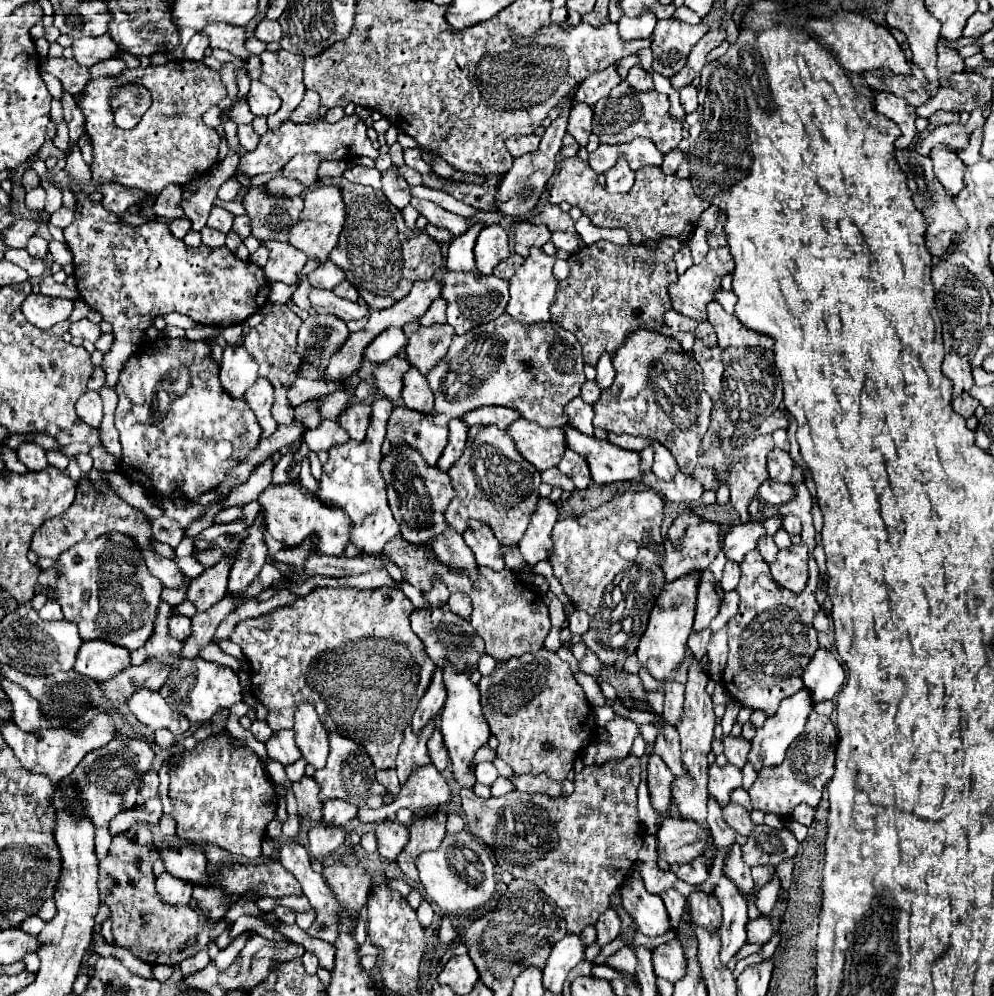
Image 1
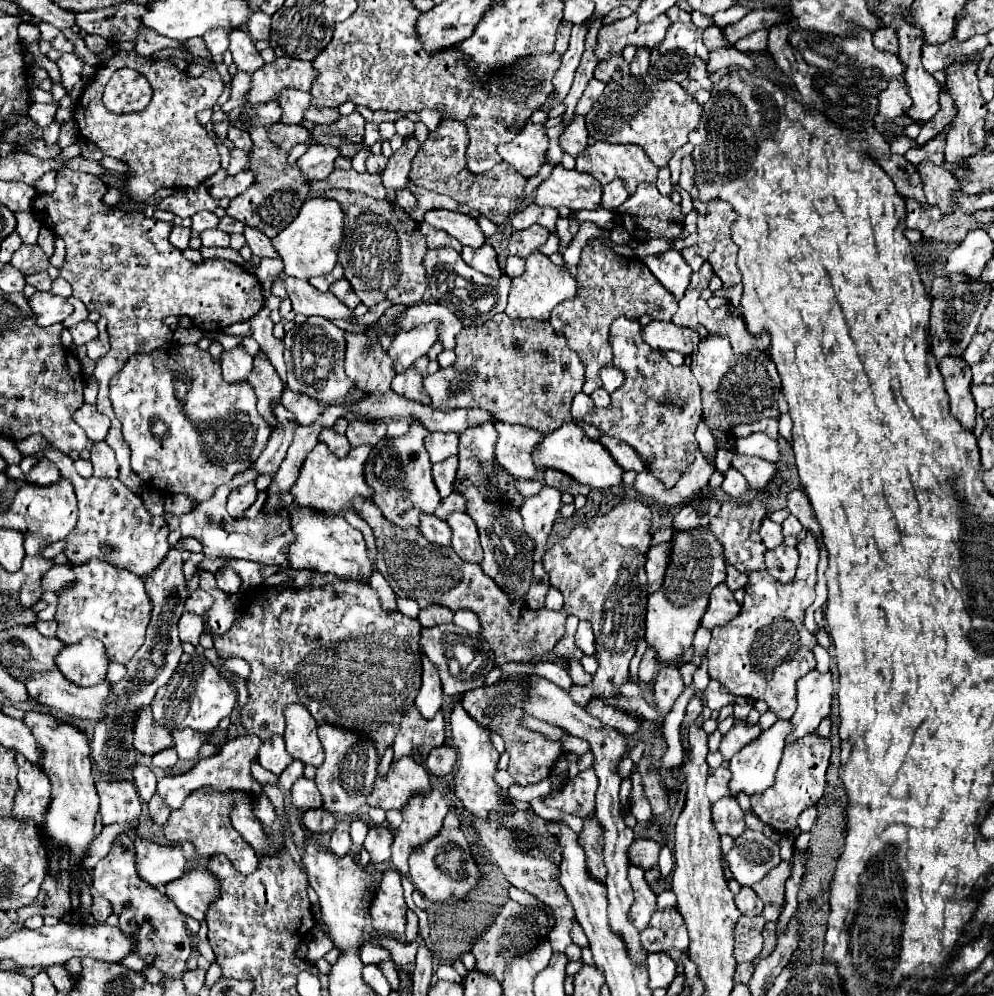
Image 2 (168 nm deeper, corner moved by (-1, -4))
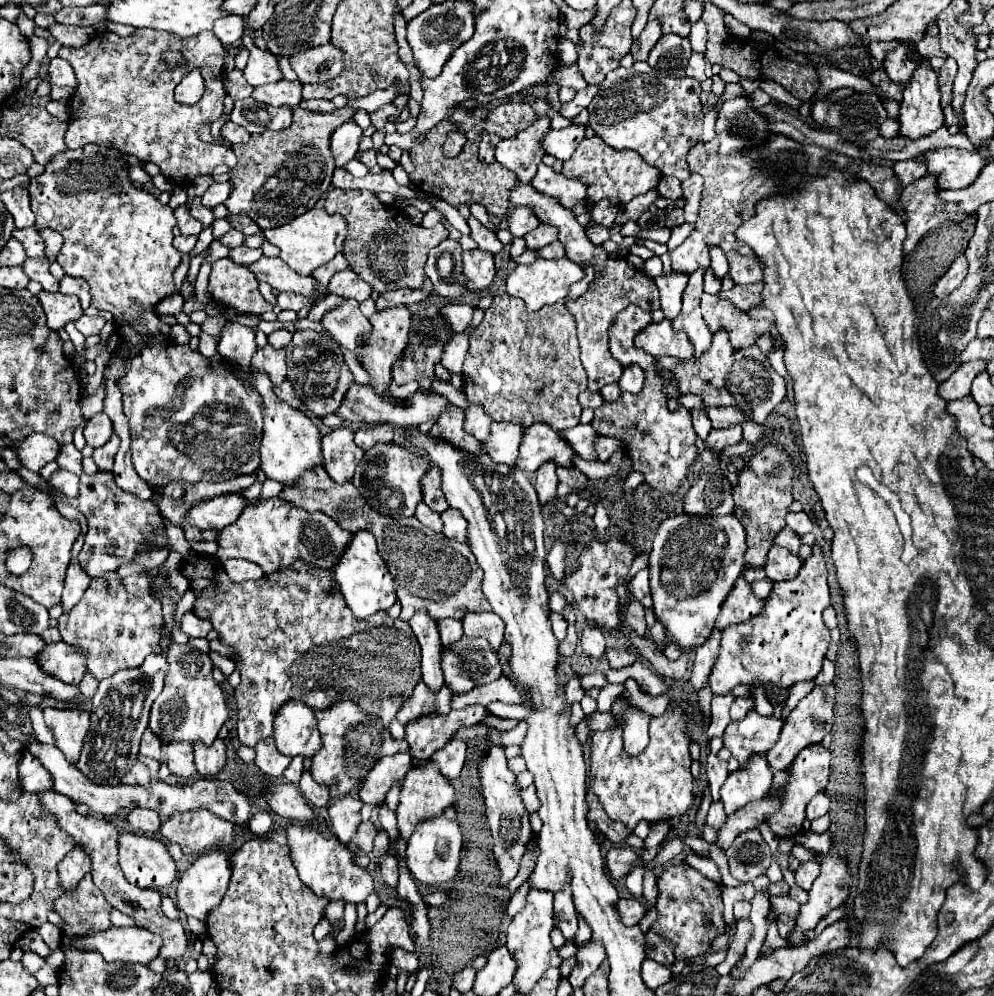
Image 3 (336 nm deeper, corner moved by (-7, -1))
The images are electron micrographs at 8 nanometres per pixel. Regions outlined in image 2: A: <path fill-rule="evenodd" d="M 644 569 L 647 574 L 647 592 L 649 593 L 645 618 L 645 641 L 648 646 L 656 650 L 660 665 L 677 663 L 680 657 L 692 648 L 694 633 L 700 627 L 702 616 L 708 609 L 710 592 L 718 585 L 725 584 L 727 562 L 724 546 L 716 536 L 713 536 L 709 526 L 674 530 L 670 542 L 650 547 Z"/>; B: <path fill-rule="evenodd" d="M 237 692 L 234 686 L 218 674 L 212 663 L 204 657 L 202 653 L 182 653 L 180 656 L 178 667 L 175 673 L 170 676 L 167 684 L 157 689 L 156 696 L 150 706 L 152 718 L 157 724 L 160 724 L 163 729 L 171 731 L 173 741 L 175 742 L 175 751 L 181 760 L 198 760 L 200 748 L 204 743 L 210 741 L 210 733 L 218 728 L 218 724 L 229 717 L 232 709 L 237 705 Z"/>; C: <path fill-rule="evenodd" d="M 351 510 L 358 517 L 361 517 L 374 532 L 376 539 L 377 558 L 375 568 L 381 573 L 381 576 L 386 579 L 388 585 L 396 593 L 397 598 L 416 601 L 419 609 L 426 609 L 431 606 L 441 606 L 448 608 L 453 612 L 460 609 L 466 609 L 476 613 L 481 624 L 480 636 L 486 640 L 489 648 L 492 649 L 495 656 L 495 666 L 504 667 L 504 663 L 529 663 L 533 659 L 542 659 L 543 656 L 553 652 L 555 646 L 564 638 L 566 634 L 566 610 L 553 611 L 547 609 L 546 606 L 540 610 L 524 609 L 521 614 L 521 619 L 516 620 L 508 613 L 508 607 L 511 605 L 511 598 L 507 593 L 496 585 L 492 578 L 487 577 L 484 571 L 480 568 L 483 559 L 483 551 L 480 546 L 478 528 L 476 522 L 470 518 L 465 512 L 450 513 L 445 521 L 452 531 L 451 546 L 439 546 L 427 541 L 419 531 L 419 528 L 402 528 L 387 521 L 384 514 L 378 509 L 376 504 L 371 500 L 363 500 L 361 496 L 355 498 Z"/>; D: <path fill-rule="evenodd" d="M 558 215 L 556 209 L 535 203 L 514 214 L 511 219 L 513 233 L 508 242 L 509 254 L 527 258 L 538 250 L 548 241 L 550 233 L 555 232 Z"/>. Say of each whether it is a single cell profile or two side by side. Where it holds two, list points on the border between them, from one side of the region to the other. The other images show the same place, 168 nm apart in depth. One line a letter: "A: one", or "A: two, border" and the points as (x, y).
A: two, border (670, 542), (670, 554), (661, 584), (649, 595)
B: two, border (171, 732), (179, 728), (188, 727), (196, 731), (209, 733)
C: two, border (451, 546), (461, 558), (474, 563)
D: two, border (513, 231), (521, 230), (535, 223), (541, 224), (551, 231)

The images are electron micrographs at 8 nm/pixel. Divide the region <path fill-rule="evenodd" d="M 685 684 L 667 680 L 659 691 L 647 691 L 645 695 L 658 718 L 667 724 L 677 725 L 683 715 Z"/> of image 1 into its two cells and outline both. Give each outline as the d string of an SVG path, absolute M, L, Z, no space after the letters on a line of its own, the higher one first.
M670 679L664 682L662 689L665 694L665 705L660 719L675 726L680 723L683 715L685 684Z
M663 689L659 691L647 691L647 695L645 695L647 701L649 701L650 707L654 709L654 713L658 718L662 716L663 708L664 708L664 691Z

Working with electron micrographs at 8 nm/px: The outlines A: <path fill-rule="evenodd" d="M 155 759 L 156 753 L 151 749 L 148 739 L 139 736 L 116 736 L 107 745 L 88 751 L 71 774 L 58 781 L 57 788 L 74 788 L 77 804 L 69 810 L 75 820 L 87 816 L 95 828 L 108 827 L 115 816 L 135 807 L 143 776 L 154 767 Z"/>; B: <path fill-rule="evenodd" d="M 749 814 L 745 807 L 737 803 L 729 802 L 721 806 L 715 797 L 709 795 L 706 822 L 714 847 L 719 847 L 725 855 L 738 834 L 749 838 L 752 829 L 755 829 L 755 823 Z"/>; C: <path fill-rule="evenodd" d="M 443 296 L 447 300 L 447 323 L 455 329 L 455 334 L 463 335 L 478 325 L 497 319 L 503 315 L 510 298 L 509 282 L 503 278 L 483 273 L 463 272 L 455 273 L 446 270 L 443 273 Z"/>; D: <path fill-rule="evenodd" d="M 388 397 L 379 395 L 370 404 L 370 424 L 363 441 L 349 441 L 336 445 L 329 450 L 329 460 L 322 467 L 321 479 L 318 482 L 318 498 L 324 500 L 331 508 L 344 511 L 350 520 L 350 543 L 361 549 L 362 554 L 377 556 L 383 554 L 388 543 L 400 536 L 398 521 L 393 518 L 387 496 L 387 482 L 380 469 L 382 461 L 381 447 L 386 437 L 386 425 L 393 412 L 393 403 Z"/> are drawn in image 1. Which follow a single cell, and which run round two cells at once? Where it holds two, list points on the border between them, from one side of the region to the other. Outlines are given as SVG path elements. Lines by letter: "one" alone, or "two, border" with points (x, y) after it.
A: one
B: two, border (722, 806), (723, 819), (737, 834)
C: one
D: one

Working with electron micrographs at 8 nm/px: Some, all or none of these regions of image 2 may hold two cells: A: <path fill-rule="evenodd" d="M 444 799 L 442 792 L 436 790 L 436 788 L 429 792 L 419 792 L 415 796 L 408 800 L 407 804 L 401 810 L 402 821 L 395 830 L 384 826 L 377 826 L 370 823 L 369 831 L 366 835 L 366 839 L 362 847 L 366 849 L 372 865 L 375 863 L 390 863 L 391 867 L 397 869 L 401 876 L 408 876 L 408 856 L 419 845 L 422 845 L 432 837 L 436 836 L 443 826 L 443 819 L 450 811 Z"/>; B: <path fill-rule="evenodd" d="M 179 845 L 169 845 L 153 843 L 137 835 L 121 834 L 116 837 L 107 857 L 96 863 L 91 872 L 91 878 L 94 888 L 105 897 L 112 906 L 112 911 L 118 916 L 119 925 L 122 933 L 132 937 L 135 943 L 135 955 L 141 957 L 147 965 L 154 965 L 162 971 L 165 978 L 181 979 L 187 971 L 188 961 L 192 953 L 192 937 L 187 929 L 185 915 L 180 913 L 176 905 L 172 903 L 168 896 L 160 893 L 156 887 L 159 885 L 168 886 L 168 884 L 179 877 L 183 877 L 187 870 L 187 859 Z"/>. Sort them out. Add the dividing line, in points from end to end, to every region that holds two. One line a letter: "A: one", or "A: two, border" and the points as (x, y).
A: two, border (393, 830), (392, 833), (394, 835), (390, 845), (390, 862)
B: two, border (133, 837), (136, 873), (155, 888)

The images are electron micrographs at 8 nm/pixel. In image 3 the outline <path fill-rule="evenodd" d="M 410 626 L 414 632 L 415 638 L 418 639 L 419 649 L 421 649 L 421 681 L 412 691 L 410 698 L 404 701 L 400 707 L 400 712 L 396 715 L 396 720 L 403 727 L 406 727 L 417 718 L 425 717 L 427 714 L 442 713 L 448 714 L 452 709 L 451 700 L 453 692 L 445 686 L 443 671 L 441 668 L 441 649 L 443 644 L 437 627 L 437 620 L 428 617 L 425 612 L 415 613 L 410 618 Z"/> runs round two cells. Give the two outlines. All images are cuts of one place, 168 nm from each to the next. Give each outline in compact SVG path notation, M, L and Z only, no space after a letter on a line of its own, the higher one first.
M419 612L410 618L409 623L421 649L421 681L426 684L431 693L437 694L445 685L441 668L443 644L437 620L428 617L425 612Z
M420 681L412 691L410 698L406 699L400 707L396 720L406 727L410 722L425 717L427 714L448 714L452 709L452 697L453 692L447 686L442 686L442 689L434 694L427 689L423 681Z

